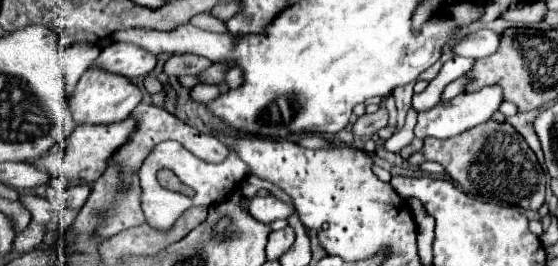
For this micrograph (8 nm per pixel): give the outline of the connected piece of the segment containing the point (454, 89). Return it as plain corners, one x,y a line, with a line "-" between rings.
460,77
450,83
450,85
444,89
442,99
450,100
452,97
456,97
456,95
464,93
464,87
466,87
466,83
468,83
468,79
466,79
466,77

